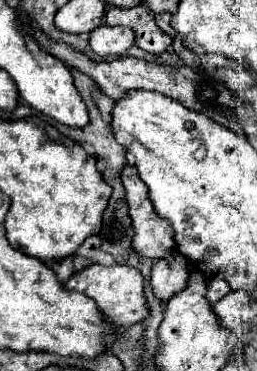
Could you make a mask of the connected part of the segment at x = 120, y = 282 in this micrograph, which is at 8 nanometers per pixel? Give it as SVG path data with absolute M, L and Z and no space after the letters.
M94 263L78 273L74 273L64 287L68 291L78 291L88 295L90 299L96 301L102 317L106 319L106 323L110 323L112 327L120 329L120 327L130 327L134 323L140 323L142 319L148 317L148 309L146 309L146 299L144 299L144 281L138 269L130 267L130 265L100 265Z

